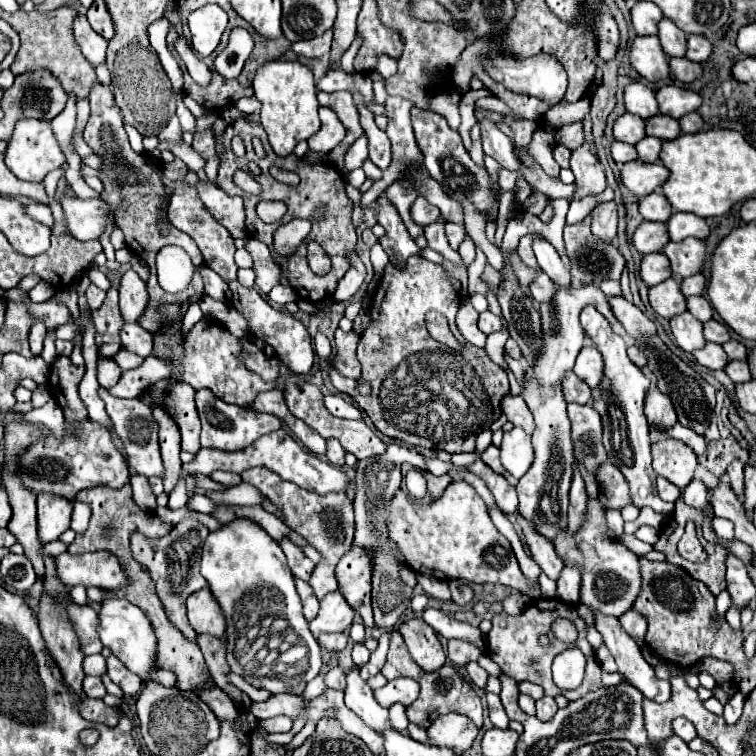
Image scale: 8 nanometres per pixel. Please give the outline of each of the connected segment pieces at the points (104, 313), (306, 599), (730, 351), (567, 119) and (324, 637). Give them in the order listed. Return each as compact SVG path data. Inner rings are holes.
M111 287L106 299L98 311L94 311L94 325L96 325L96 345L100 355L112 357L120 351L120 329L124 319L118 311L118 290Z
M296 579L296 589L298 589L298 595L302 599L304 617L306 617L306 621L312 621L318 615L318 607L320 607L318 599L316 599L312 587L306 581L302 581L302 579Z
M728 341L728 343L724 343L722 345L724 347L724 351L726 351L726 355L730 357L730 359L746 359L746 355L748 355L748 351L746 351L746 347L742 345L742 343L738 343L738 341Z
M580 99L576 103L562 103L562 105L556 105L552 107L548 113L546 113L546 121L552 125L552 127L560 127L564 123L572 123L572 121L578 121L578 119L584 119L584 115L590 111L590 99Z
M320 633L318 643L326 647L328 651L342 651L348 643L348 635L346 633Z

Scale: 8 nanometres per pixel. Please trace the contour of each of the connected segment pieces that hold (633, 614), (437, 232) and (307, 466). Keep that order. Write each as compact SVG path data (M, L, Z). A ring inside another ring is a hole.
M634 607L628 609L624 615L620 615L620 623L624 627L624 631L628 631L628 635L632 635L632 639L642 639L646 635L646 619L644 615L640 615Z
M440 217L438 221L430 223L430 225L424 229L424 235L426 235L426 239L428 239L428 247L432 247L434 251L442 253L448 261L462 265L460 255L458 255L456 251L452 251L450 245L448 245L448 239L446 239L446 233L444 233L444 225L446 225L446 221Z
M278 429L274 433L268 433L264 437L260 437L256 443L252 443L250 447L246 447L244 451L234 451L234 453L226 453L226 451L216 451L216 449L202 449L194 461L186 463L184 469L188 473L200 471L204 475L210 475L216 469L222 471L230 471L230 473L242 473L250 467L266 467L272 473L280 475L284 481L296 483L298 487L306 489L306 491L314 491L318 495L328 495L328 493L338 493L338 491L348 491L352 481L348 479L346 471L342 471L340 467L318 459L314 453L310 453L308 449L304 449L298 441L294 441L286 429Z

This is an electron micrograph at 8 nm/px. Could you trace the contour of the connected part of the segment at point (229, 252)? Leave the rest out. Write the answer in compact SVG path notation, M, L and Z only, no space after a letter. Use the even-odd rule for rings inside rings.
M190 187L190 189L174 189L174 195L172 195L170 207L168 207L168 219L170 219L170 223L172 223L176 229L184 231L186 235L190 235L190 237L196 241L196 245L198 245L198 249L202 251L202 257L204 257L204 261L206 261L206 265L208 265L210 269L214 269L224 281L234 281L234 279L236 279L238 267L236 267L236 263L234 263L234 251L236 251L234 239L230 237L228 229L222 227L222 225L212 217L212 213L210 213L208 207L200 201L200 197L198 197L198 193L196 193L194 187Z

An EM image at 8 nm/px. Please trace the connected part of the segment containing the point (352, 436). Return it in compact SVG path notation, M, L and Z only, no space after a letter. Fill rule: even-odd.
M290 375L284 381L284 399L286 405L290 409L292 415L296 415L298 419L302 419L308 427L312 427L314 431L318 431L324 439L338 439L342 443L342 447L348 453L354 453L356 459L366 459L366 457L374 457L386 451L386 445L380 441L380 437L364 423L364 421L348 421L348 419L340 419L334 417L326 407L324 407L324 397L320 393L320 389L308 381L302 381L300 375Z

